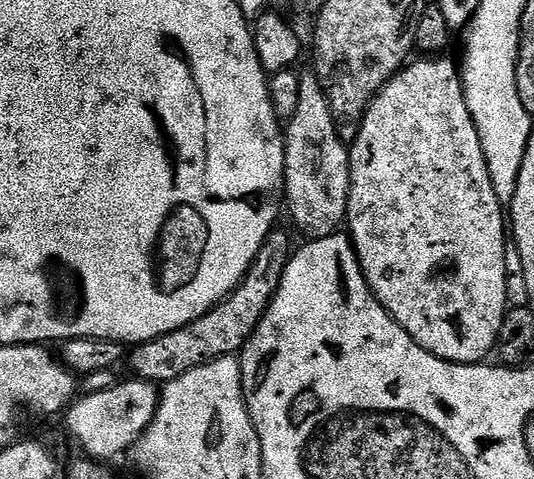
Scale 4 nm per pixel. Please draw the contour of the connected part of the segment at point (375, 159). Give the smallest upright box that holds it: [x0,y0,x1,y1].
[346,57,510,365]

